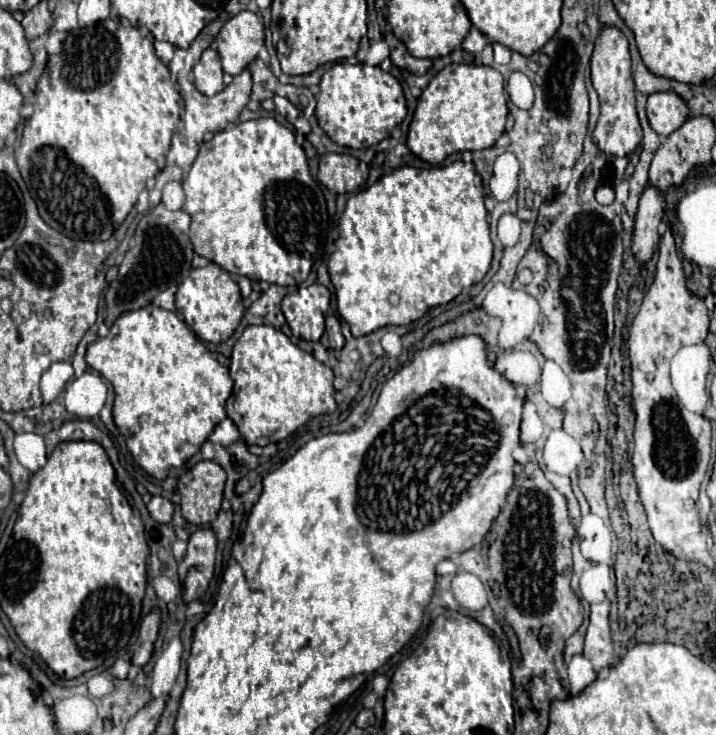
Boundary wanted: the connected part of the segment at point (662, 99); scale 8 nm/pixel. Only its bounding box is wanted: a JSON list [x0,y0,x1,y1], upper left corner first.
[646,91,688,137]

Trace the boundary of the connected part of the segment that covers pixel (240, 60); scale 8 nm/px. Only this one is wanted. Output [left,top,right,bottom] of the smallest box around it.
[216,11,264,75]

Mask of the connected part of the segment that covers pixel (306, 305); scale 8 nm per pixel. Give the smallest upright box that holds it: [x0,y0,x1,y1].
[282,283,330,341]

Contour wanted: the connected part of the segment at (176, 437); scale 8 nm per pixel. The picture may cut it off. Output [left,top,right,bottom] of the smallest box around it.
[86,303,232,479]

